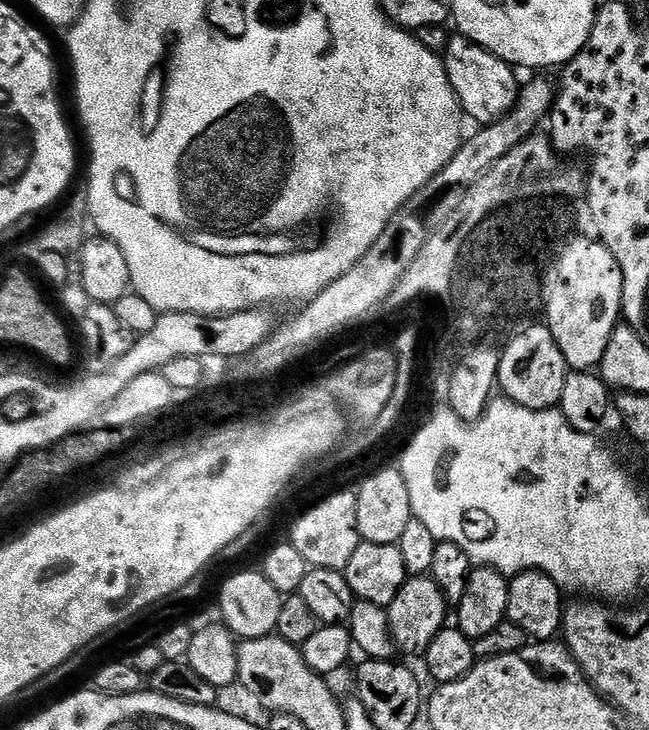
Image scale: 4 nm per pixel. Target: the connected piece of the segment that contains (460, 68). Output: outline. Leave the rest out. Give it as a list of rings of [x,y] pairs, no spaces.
[[[456,34],[447,41],[442,51],[446,78],[454,90],[463,115],[477,120],[477,125],[493,124],[501,120],[516,105],[518,83],[513,65],[490,54],[482,46]]]

